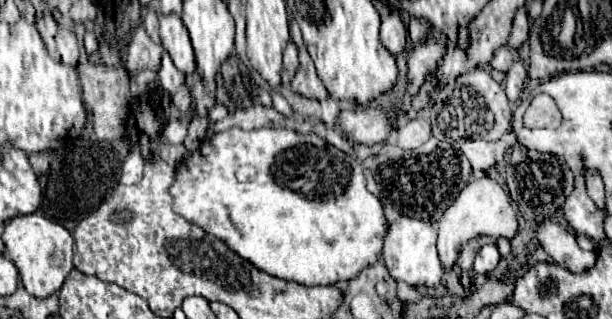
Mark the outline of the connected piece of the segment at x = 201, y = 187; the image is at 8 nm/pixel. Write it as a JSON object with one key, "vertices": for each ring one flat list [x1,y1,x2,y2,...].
{"vertices":[[230,128,214,134,176,166,170,196,178,216,226,242,232,252,258,270,302,286,330,286,338,280,356,278,360,270,376,262,388,230,380,200,366,190,362,164,318,134,300,134,292,128,250,132]]}

